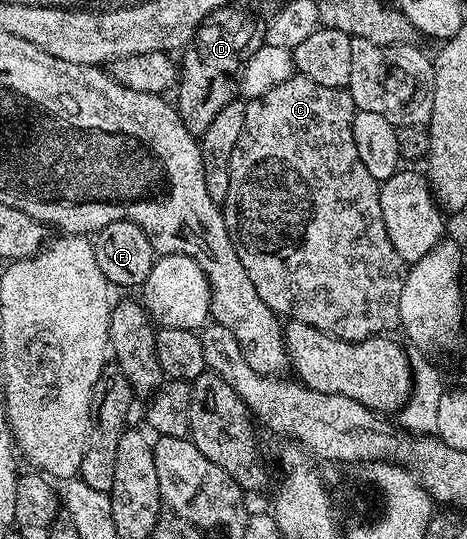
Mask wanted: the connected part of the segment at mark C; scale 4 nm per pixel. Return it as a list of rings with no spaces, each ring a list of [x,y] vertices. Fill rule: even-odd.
[[[295,74],[292,78],[288,78],[288,82],[280,82],[280,86],[268,90],[268,94],[253,97],[246,105],[246,113],[244,114],[244,130],[240,134],[240,138],[236,142],[236,150],[232,150],[232,162],[230,163],[230,173],[228,174],[228,198],[225,204],[221,205],[222,217],[228,226],[228,234],[232,238],[232,246],[236,250],[236,258],[240,258],[240,266],[244,266],[244,270],[248,274],[248,278],[252,278],[252,286],[256,286],[256,294],[260,294],[260,298],[264,298],[264,302],[273,312],[278,313],[279,317],[289,318],[290,320],[299,320],[308,326],[312,326],[316,330],[320,330],[329,336],[335,336],[341,340],[367,340],[373,336],[381,336],[383,334],[393,333],[393,328],[399,327],[400,320],[400,294],[405,285],[407,269],[404,262],[400,258],[400,254],[396,254],[396,250],[392,246],[392,238],[388,238],[388,230],[384,226],[384,218],[380,210],[380,184],[368,174],[367,166],[360,160],[360,155],[356,151],[356,143],[353,137],[353,118],[356,109],[354,99],[350,96],[346,88],[333,88],[332,86],[320,86],[320,82],[312,82],[312,78],[304,78]]]

